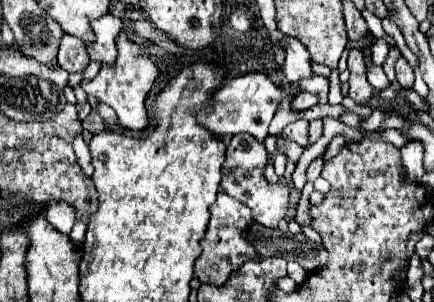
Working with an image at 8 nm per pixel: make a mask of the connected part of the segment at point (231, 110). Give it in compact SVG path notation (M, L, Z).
M249 73L235 79L229 79L217 93L215 93L215 105L213 109L199 111L199 123L203 123L207 129L211 129L215 135L237 135L237 133L249 133L263 141L267 137L267 127L279 107L279 103L289 97L289 93L283 87L277 87L267 75L263 73Z

